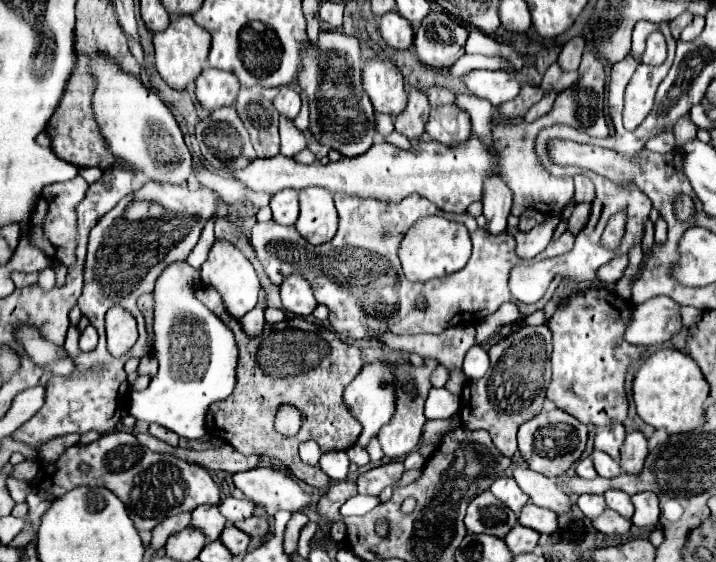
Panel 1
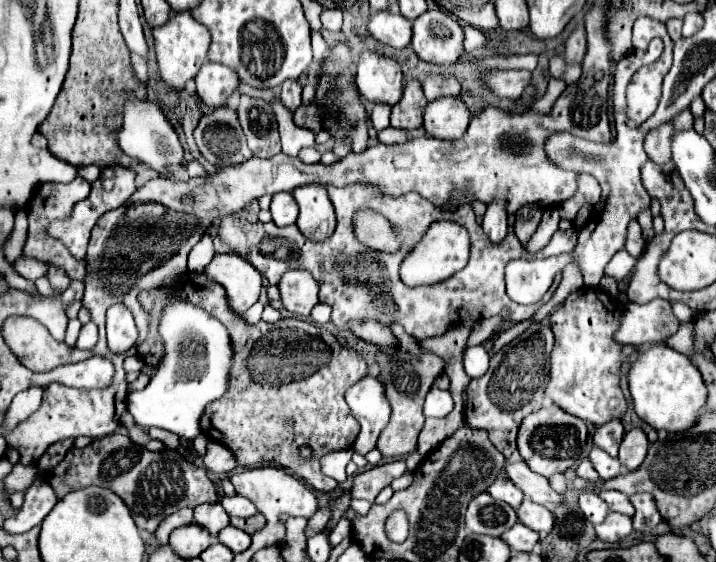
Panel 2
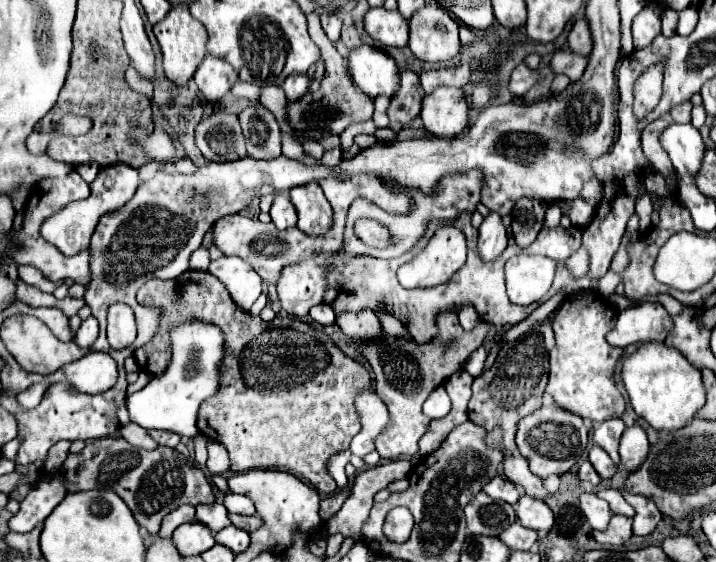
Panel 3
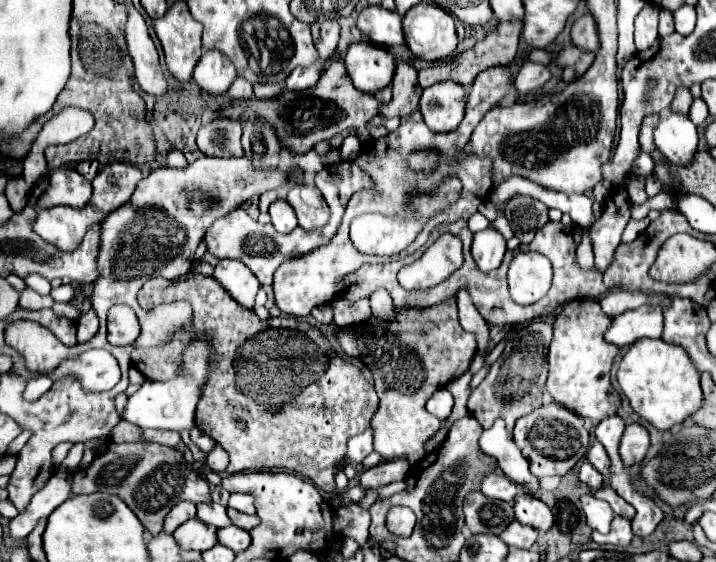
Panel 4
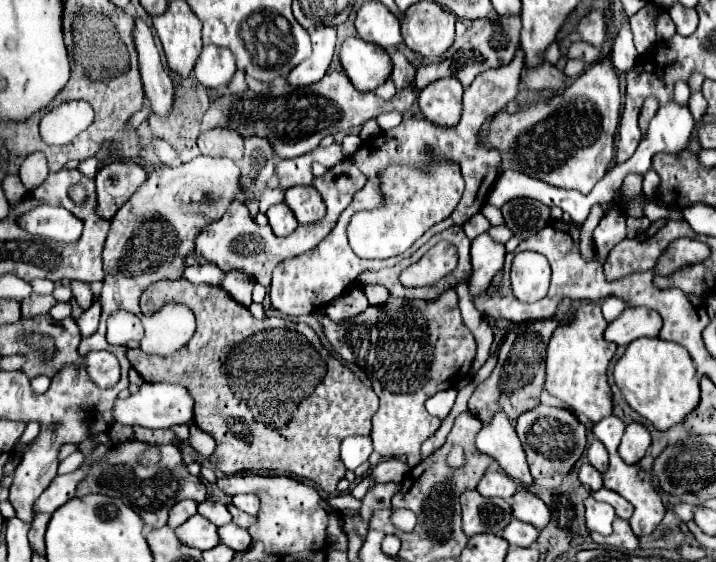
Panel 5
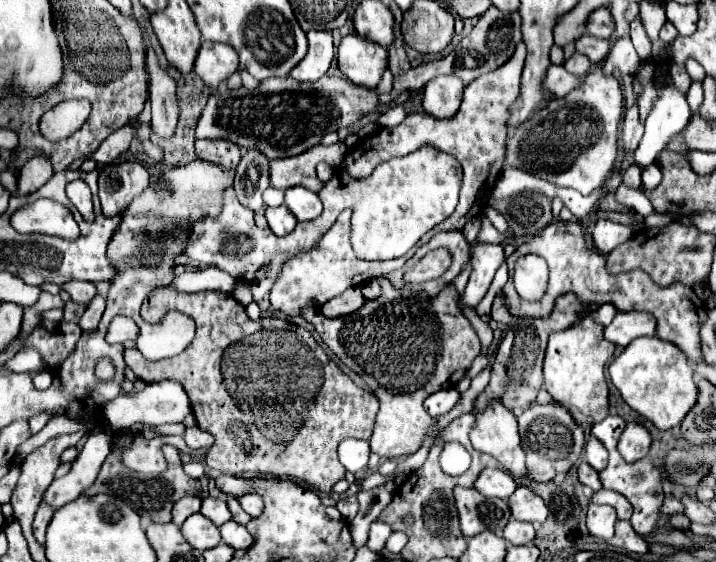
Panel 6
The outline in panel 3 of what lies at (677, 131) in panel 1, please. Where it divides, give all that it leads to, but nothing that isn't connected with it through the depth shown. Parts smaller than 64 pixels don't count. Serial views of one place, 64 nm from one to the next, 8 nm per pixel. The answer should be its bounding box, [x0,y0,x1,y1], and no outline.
[670,100,692,124]

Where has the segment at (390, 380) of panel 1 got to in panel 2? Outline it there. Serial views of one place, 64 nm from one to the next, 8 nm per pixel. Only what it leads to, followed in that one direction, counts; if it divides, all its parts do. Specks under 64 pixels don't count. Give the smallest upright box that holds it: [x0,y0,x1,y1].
[346,376,390,456]

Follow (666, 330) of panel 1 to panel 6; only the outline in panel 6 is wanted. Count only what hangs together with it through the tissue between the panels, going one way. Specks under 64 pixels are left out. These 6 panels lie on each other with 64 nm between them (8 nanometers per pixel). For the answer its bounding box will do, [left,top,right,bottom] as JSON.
[604,312,656,346]

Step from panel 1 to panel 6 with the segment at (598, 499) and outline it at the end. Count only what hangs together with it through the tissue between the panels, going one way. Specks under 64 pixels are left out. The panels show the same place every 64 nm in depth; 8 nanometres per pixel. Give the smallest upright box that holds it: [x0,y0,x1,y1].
[586,504,616,540]

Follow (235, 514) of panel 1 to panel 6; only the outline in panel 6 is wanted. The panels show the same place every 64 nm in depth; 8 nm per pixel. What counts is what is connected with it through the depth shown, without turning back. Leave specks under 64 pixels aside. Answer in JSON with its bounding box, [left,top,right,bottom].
[238,494,264,518]

